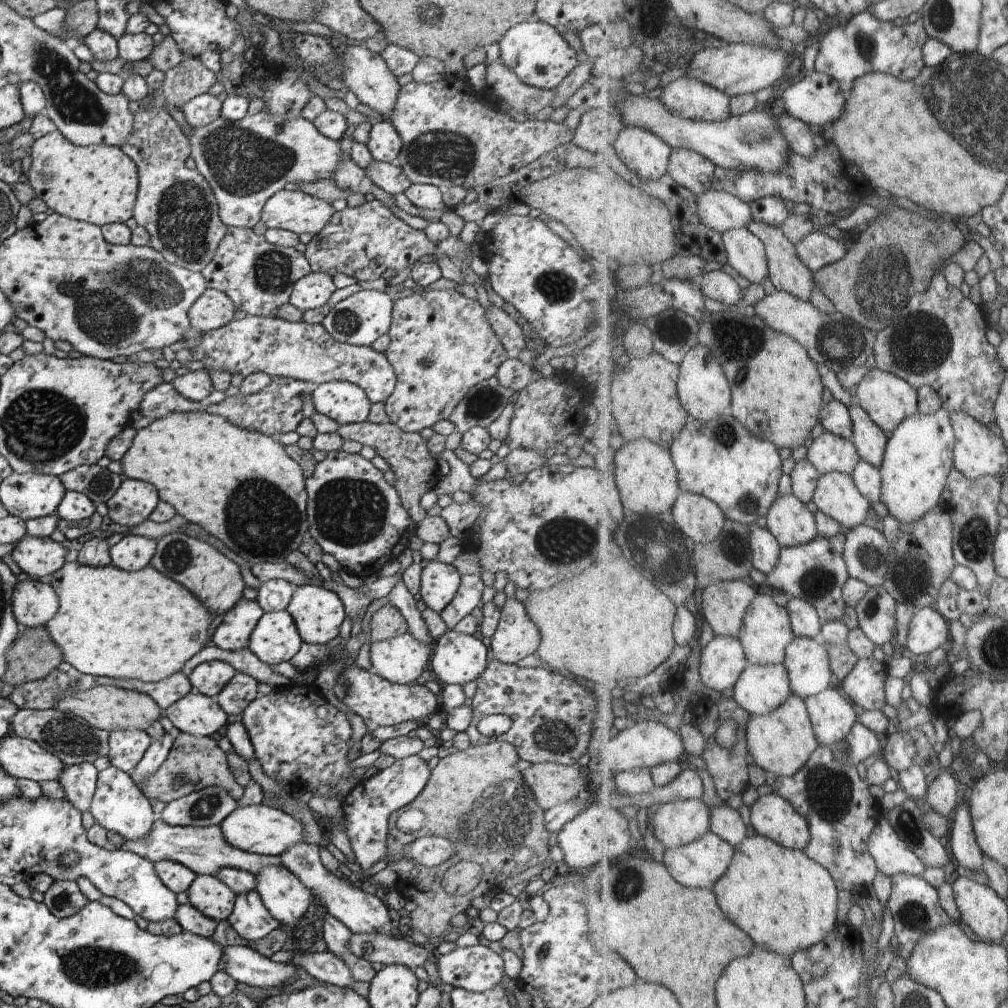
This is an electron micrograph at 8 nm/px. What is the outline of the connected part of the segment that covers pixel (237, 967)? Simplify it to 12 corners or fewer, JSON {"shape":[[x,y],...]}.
{"shape":[[250,947],[223,948],[226,971],[252,987],[282,987],[298,967]]}

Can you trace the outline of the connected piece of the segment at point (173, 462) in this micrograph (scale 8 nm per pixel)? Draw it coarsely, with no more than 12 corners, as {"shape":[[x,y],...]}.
{"shape":[[198,411],[138,431],[124,477],[252,566],[309,530],[282,443]]}

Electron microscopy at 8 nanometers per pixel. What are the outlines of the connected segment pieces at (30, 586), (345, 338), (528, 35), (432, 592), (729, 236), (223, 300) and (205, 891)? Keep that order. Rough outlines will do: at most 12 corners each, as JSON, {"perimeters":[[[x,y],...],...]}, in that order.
{"perimeters":[[[28,577],[11,603],[19,624],[44,627],[58,612],[51,584]],[[363,289],[321,325],[335,340],[370,347],[389,332],[393,301]],[[547,22],[514,25],[500,58],[522,82],[554,89],[585,63]],[[429,561],[421,572],[420,596],[439,613],[460,583],[456,567]],[[752,228],[725,232],[729,263],[769,286],[767,244]],[[207,288],[190,307],[192,327],[226,326],[236,311],[226,294]],[[197,875],[189,903],[215,921],[229,918],[237,895],[216,875]]]}

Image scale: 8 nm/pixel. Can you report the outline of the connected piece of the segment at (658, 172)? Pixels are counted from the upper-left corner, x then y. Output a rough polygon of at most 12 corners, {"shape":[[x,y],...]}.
{"shape":[[627,126],[615,148],[646,181],[671,169],[675,147]]}

